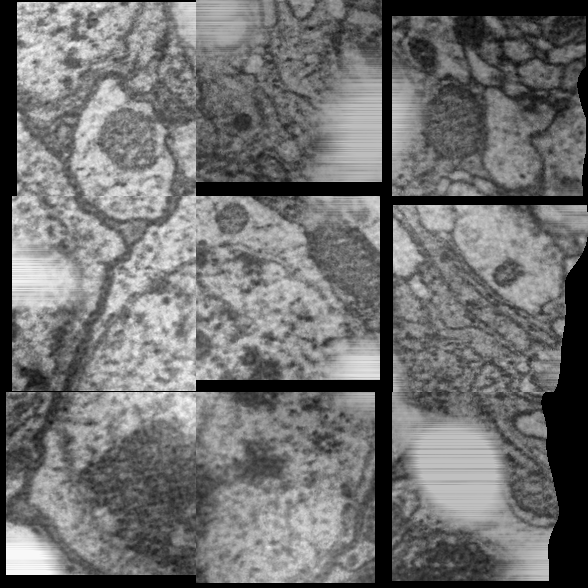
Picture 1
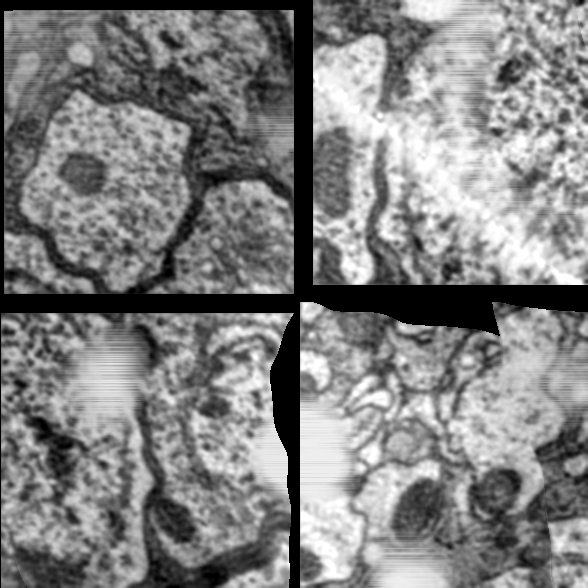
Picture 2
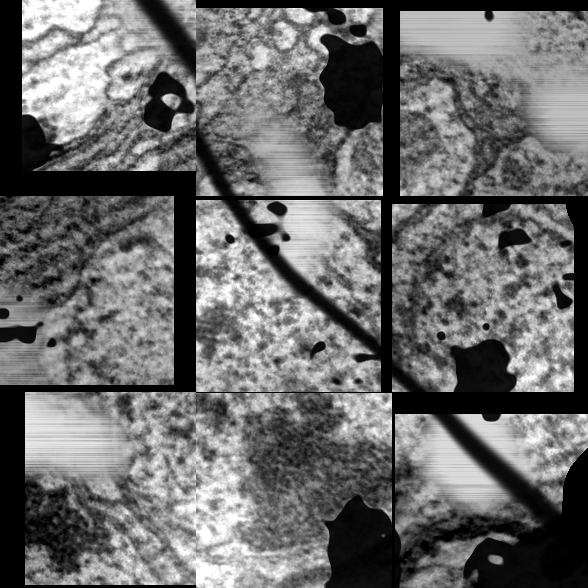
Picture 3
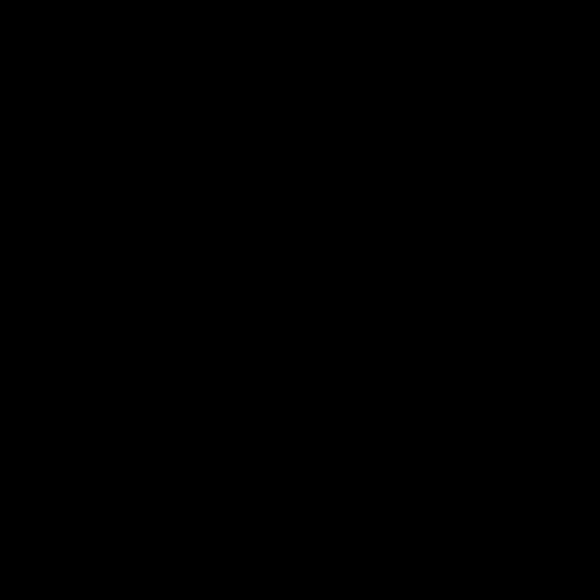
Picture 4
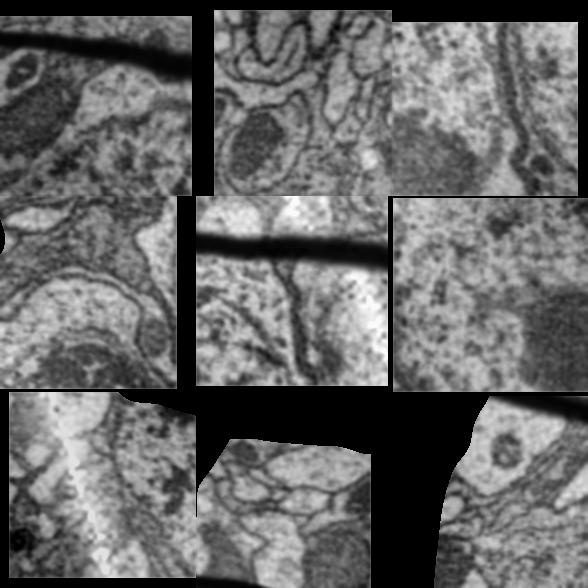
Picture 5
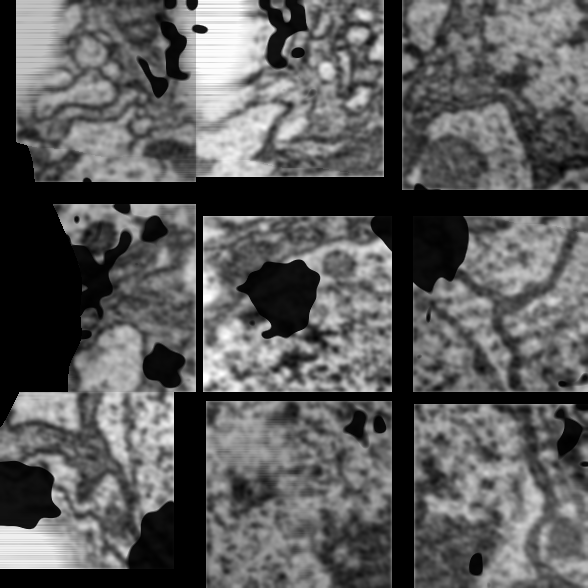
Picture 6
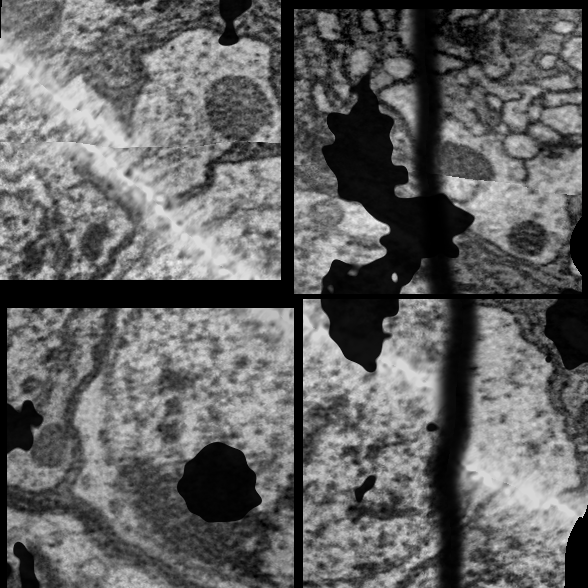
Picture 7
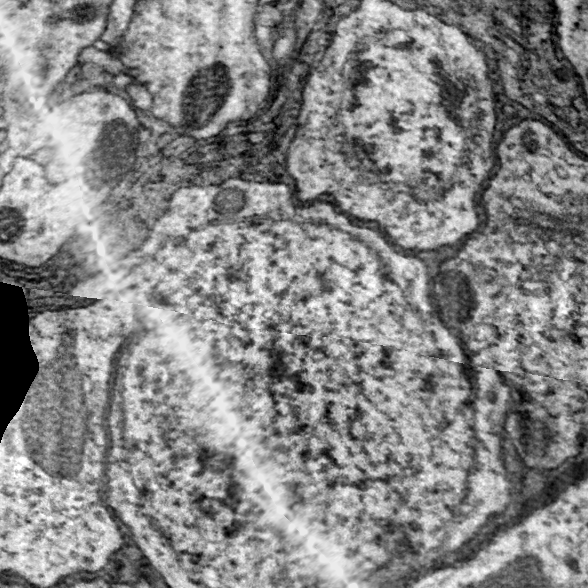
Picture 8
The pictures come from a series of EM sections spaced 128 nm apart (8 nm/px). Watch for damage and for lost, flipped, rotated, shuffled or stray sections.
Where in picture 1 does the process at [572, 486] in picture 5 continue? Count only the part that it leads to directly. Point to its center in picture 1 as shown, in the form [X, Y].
[368, 213]

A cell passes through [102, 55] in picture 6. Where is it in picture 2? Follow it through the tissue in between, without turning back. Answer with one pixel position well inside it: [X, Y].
[382, 398]

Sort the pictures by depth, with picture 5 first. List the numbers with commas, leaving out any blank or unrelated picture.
5, 1, 3, 6, 7, 2, 8

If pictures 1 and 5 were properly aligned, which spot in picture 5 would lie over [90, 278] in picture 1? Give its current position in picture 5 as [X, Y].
[320, 314]

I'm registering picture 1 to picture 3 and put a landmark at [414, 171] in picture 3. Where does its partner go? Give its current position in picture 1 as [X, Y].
[123, 163]

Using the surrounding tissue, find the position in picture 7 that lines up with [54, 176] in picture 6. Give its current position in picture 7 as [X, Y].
[576, 206]

